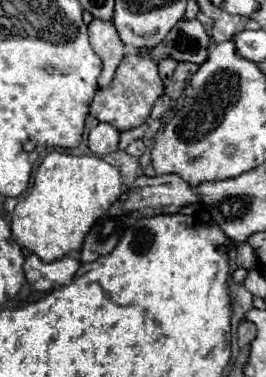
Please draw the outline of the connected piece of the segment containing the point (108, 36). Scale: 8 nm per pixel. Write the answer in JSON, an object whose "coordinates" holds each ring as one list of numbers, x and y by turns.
{"coordinates":[[92,20,92,24,88,26,88,34,90,34,92,50,102,60,102,72,98,76,98,84,100,88,106,88,112,82,114,72,126,54,126,46,120,40,112,22]]}

